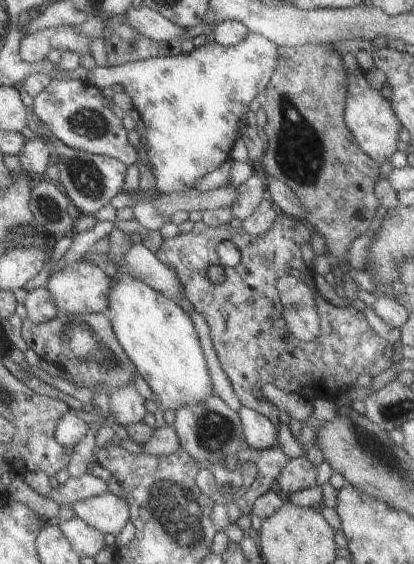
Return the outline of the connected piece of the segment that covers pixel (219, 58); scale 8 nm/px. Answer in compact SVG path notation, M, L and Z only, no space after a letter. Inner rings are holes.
M248 32L232 46L222 46L215 41L205 42L188 53L180 52L176 56L145 58L107 68L93 67L85 81L96 88L114 82L121 84L146 129L145 148L156 191L177 193L187 188L195 189L198 177L212 172L228 159L231 146L238 136L237 121L248 111L249 101L260 97L268 84L276 64L276 49L274 41L255 32Z

